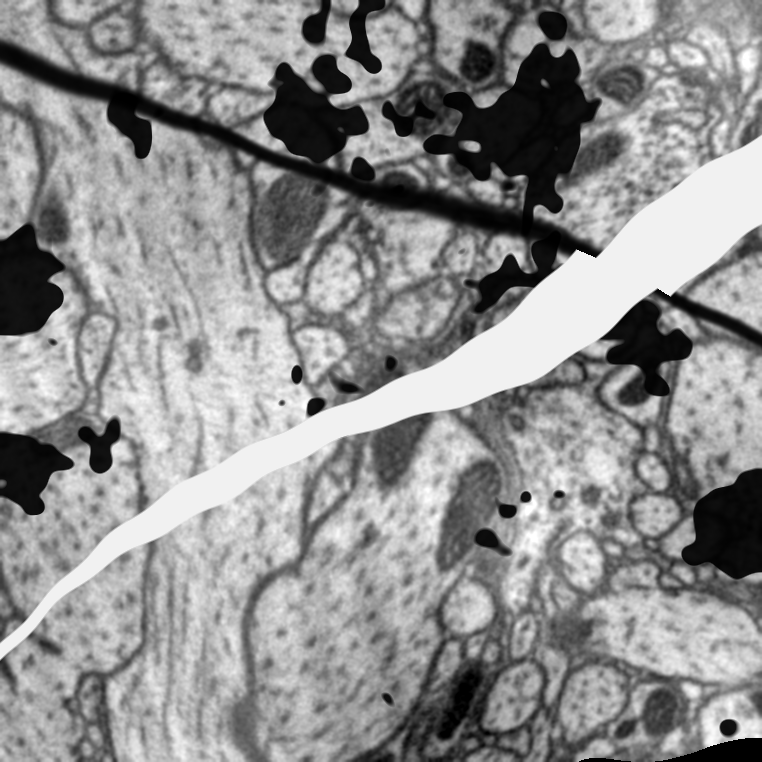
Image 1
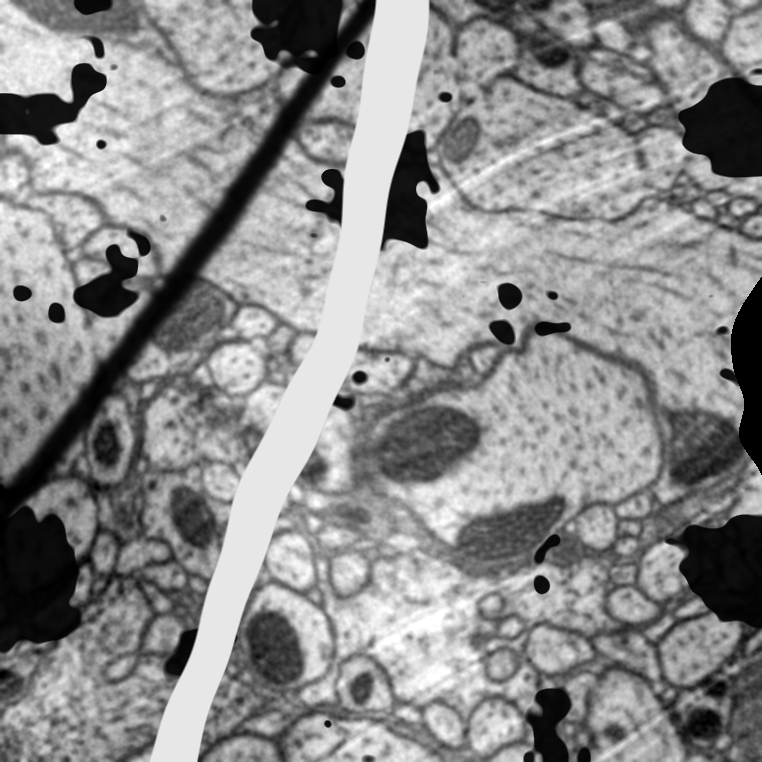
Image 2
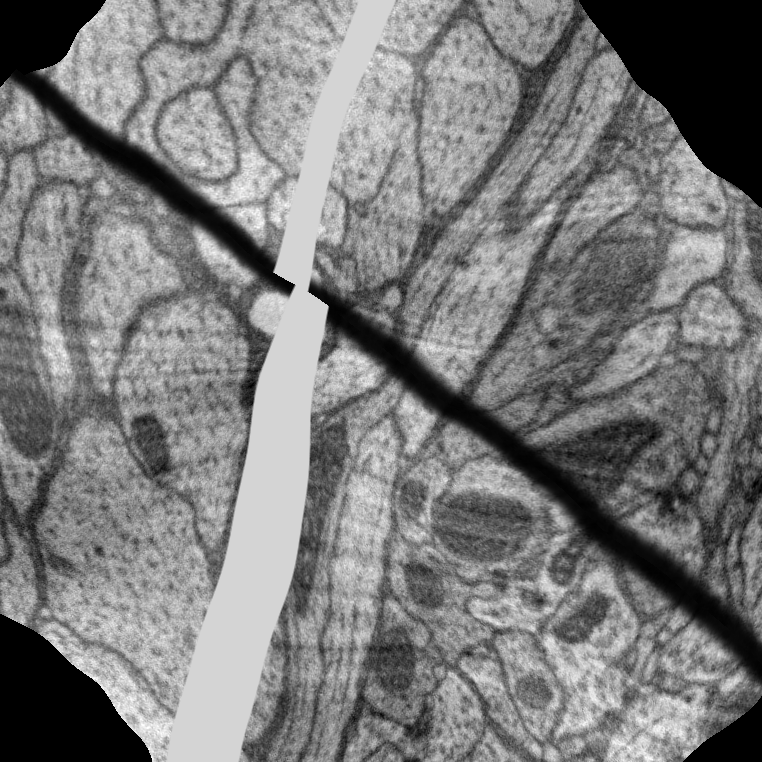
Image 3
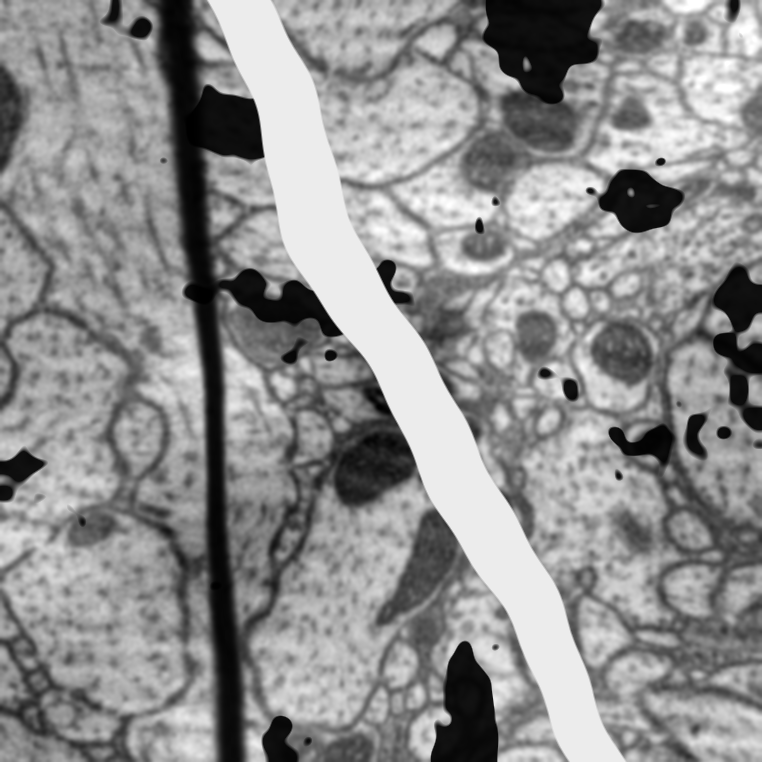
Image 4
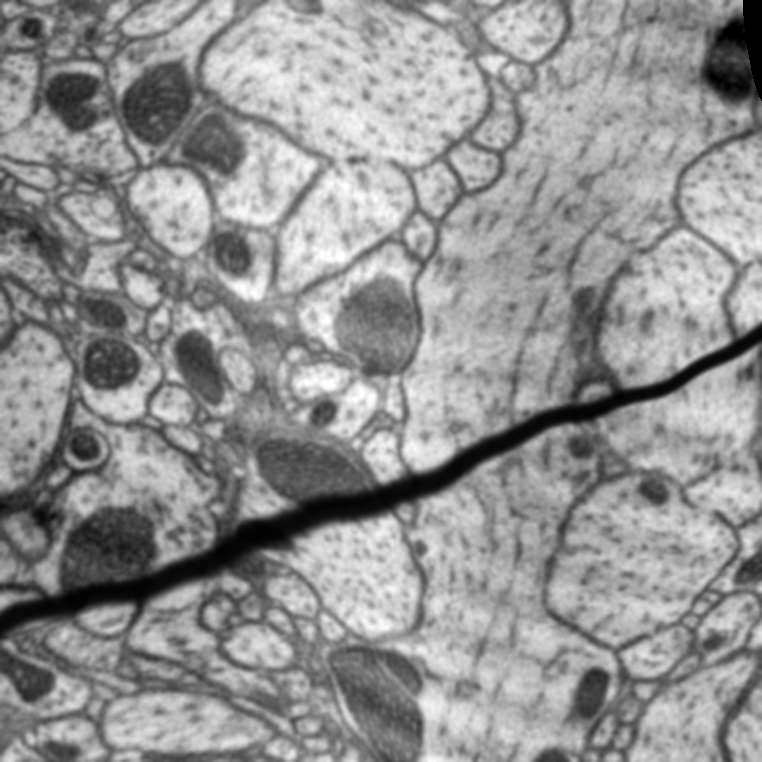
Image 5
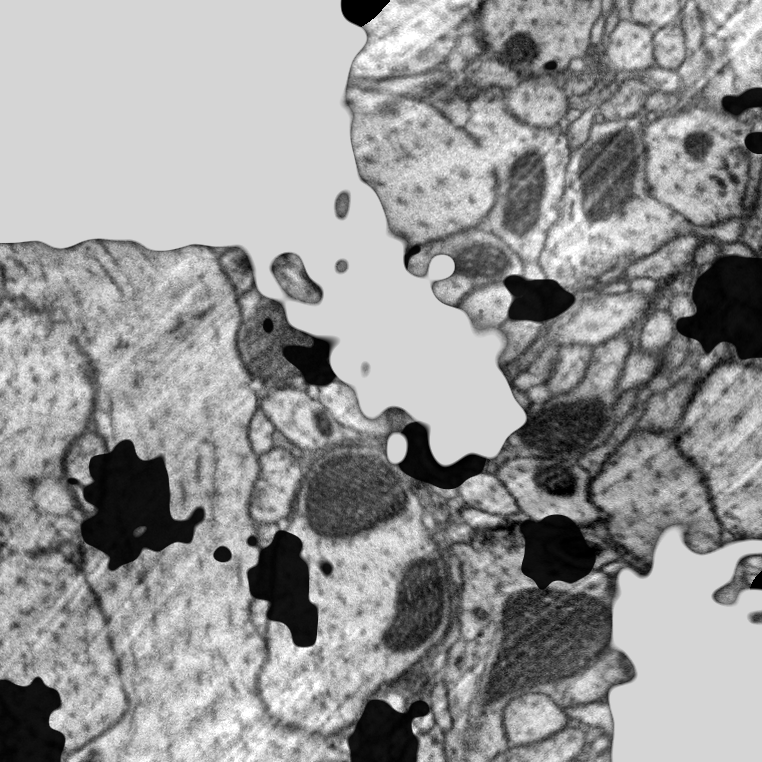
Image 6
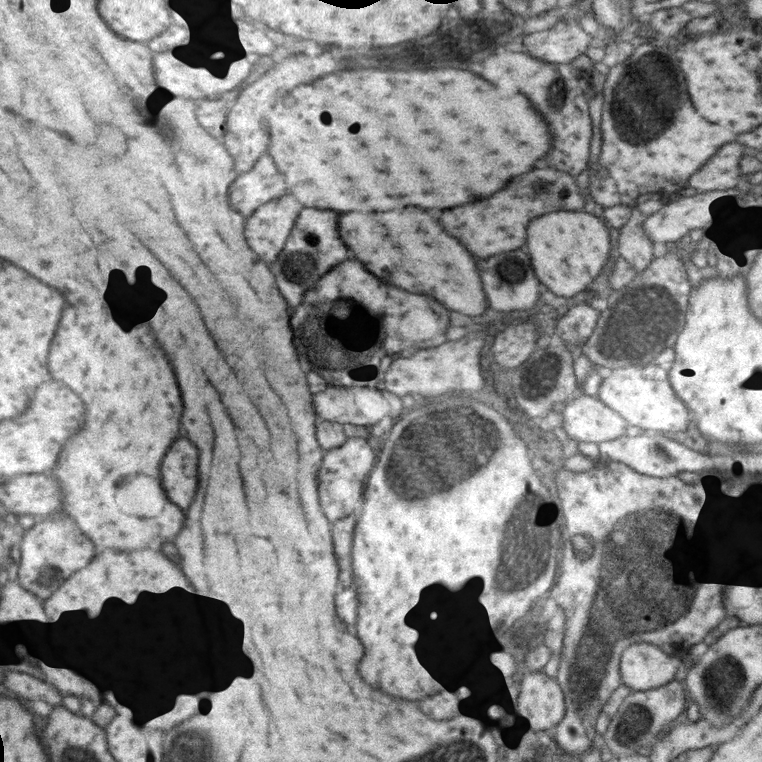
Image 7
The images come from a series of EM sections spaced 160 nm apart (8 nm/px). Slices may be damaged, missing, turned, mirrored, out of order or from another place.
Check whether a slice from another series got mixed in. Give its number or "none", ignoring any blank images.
3

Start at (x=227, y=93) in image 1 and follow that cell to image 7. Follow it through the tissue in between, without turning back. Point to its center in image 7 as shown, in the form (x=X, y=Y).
(x=267, y=231)

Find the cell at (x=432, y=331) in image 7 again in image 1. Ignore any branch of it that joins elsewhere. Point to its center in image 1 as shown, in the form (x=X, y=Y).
(x=299, y=201)

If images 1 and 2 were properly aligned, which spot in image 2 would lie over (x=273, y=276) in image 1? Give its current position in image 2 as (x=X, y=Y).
(x=242, y=300)

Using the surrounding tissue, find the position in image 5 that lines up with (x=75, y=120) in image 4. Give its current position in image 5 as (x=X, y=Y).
(x=655, y=86)

